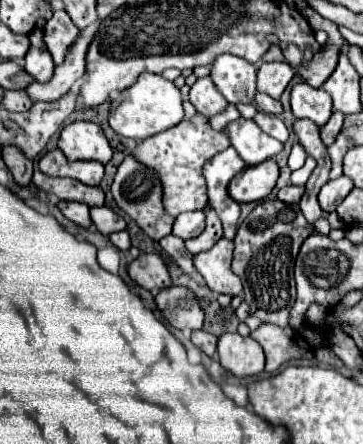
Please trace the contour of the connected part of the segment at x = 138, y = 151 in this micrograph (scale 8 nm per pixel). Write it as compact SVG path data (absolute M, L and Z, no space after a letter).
M195 114L189 120L181 120L175 128L145 138L133 150L133 158L147 168L153 168L163 186L163 208L169 216L177 218L189 210L203 210L207 206L207 184L203 166L209 158L229 148L229 136L225 130L213 130L209 118Z

